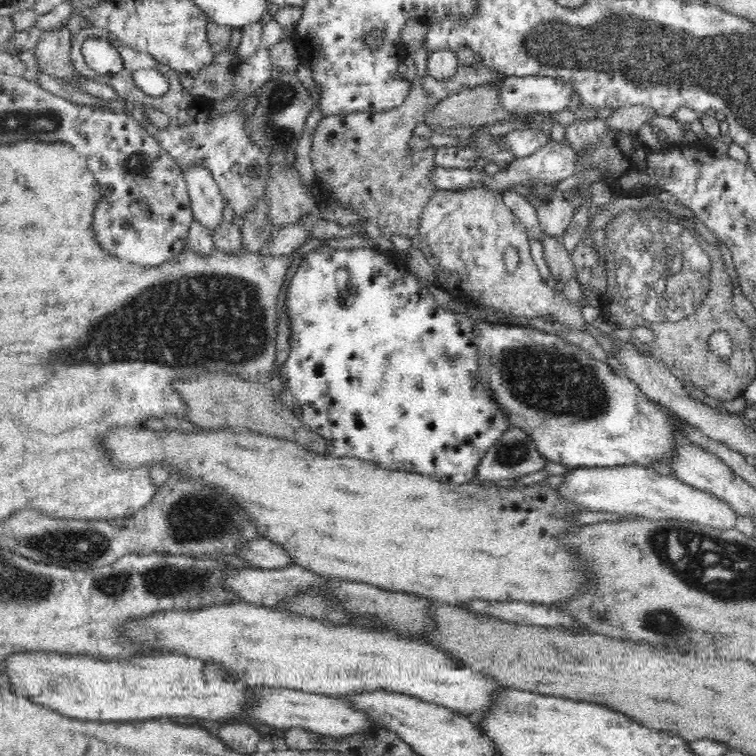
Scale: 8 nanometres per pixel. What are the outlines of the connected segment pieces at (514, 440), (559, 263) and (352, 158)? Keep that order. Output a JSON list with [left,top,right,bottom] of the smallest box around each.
[[478,425,550,481],[543,232,574,282],[310,58,511,239]]

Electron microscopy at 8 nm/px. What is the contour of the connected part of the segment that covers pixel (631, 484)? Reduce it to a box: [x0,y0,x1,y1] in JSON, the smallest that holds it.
[560,466,739,530]

